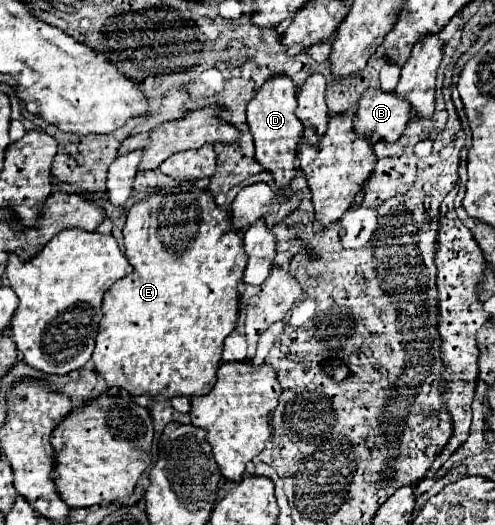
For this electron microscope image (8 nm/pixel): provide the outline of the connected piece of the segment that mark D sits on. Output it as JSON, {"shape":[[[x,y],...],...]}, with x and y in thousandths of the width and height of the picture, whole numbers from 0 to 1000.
{"shape":[[[582,145],[545,149],[521,179],[501,194],[501,240],[517,270],[513,301],[549,328],[562,358],[582,358],[586,343],[598,335],[598,293],[610,263],[610,232],[598,225],[598,164]]]}

